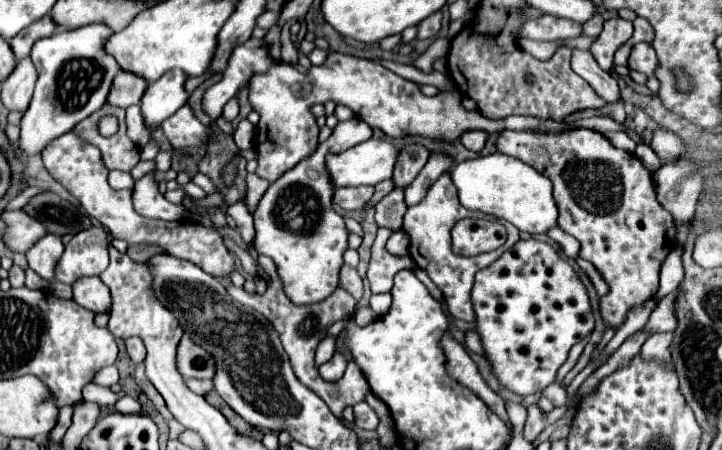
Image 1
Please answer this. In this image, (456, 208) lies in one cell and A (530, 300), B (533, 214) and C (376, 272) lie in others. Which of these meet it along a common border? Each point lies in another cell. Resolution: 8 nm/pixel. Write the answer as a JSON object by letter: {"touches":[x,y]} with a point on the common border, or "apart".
{"A":{"touches":[473,284]},"B":{"touches":[458,197]},"C":{"touches":[411,258]}}

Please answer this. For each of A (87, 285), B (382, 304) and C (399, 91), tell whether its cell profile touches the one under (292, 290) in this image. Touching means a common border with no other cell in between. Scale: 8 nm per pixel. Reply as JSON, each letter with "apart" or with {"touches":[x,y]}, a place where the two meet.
{"A":"apart","B":"apart","C":{"touches":[295,164]}}

